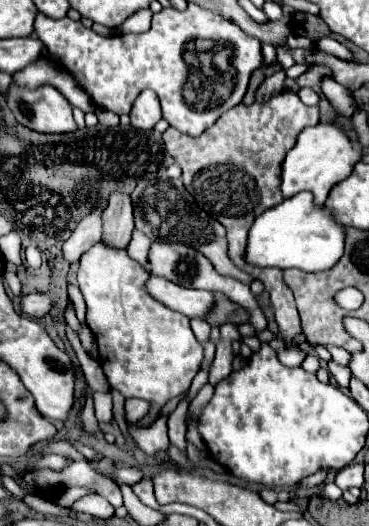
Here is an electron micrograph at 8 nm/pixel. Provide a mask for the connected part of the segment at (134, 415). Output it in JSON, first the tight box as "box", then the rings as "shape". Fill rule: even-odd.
{"box":[125,400,143,420],"shape":[[[127,400],[125,402],[125,412],[127,412],[127,420],[141,420],[143,418],[143,400]]]}

